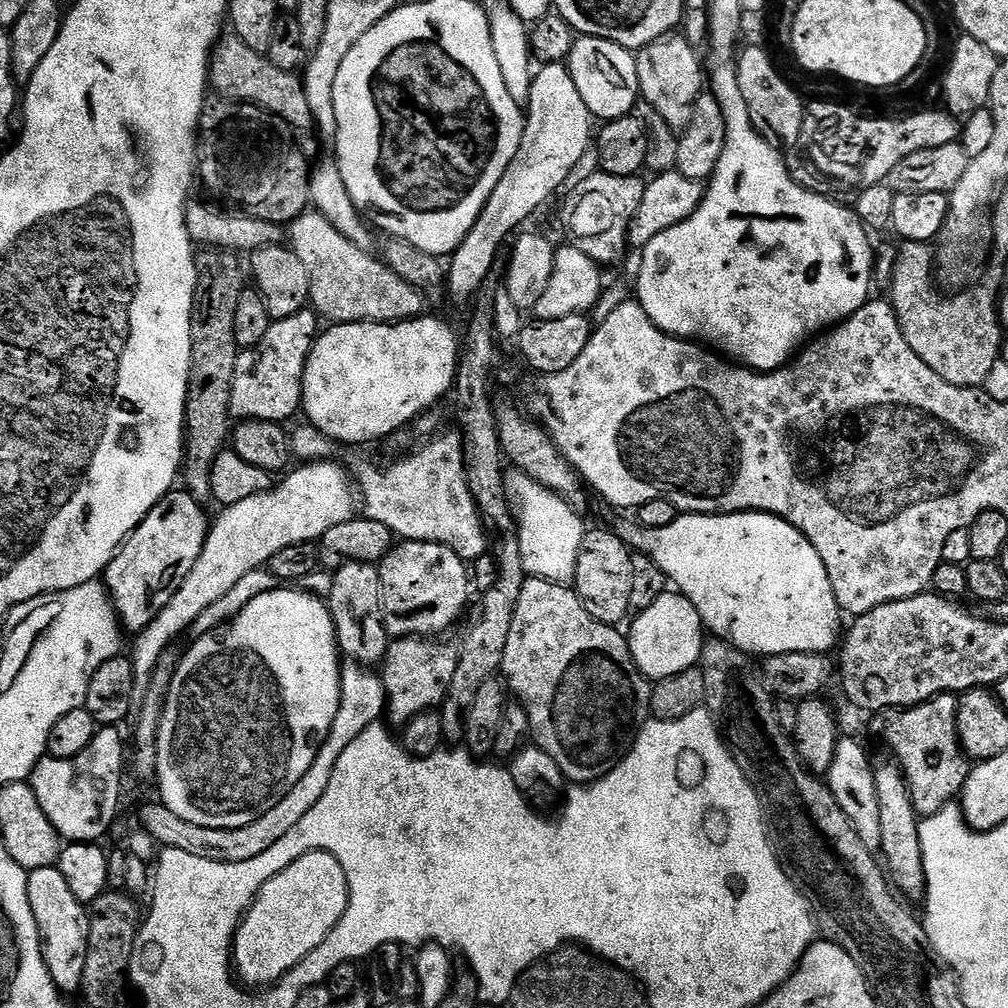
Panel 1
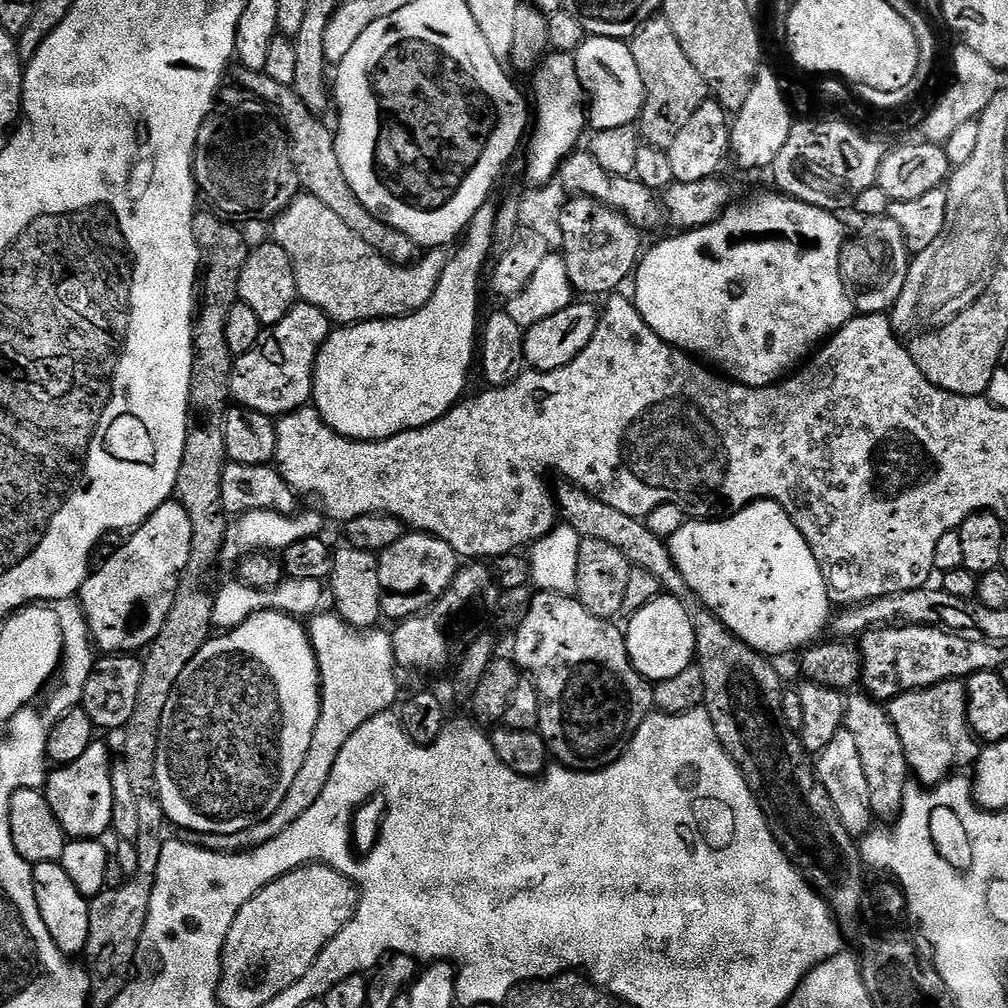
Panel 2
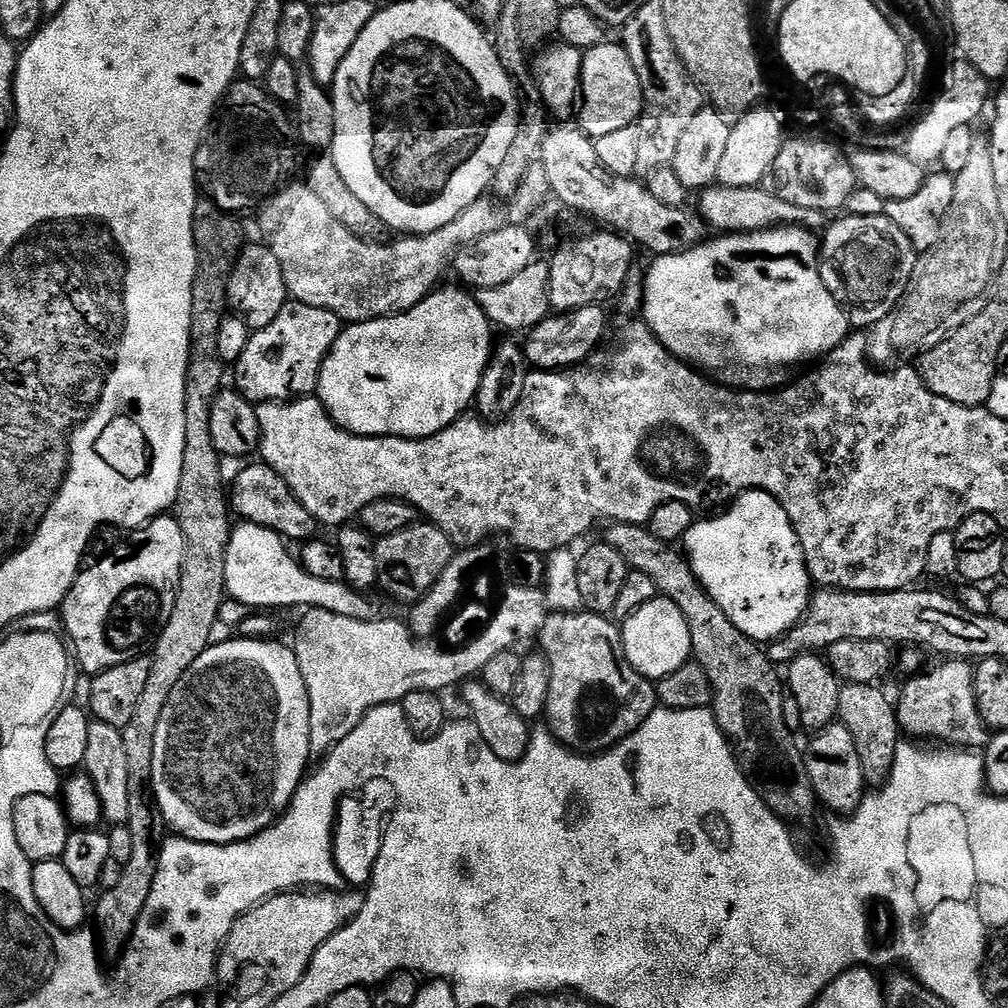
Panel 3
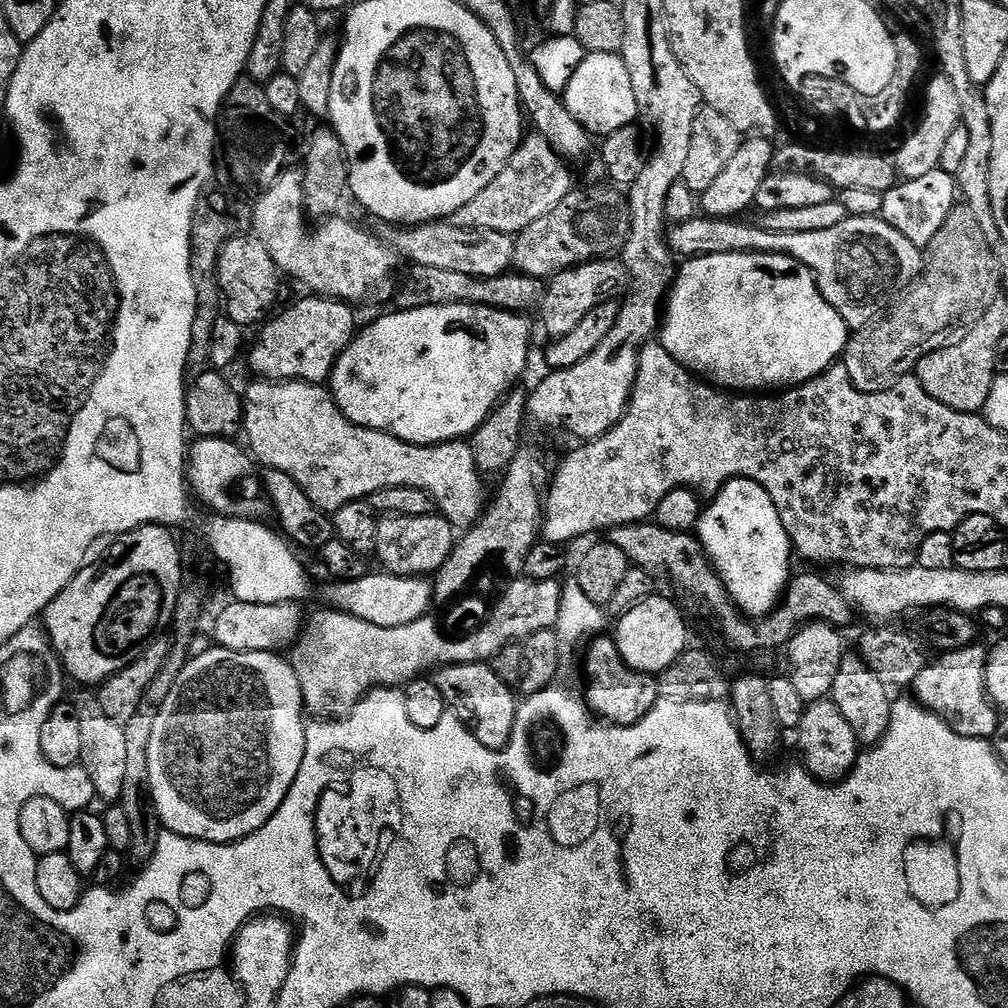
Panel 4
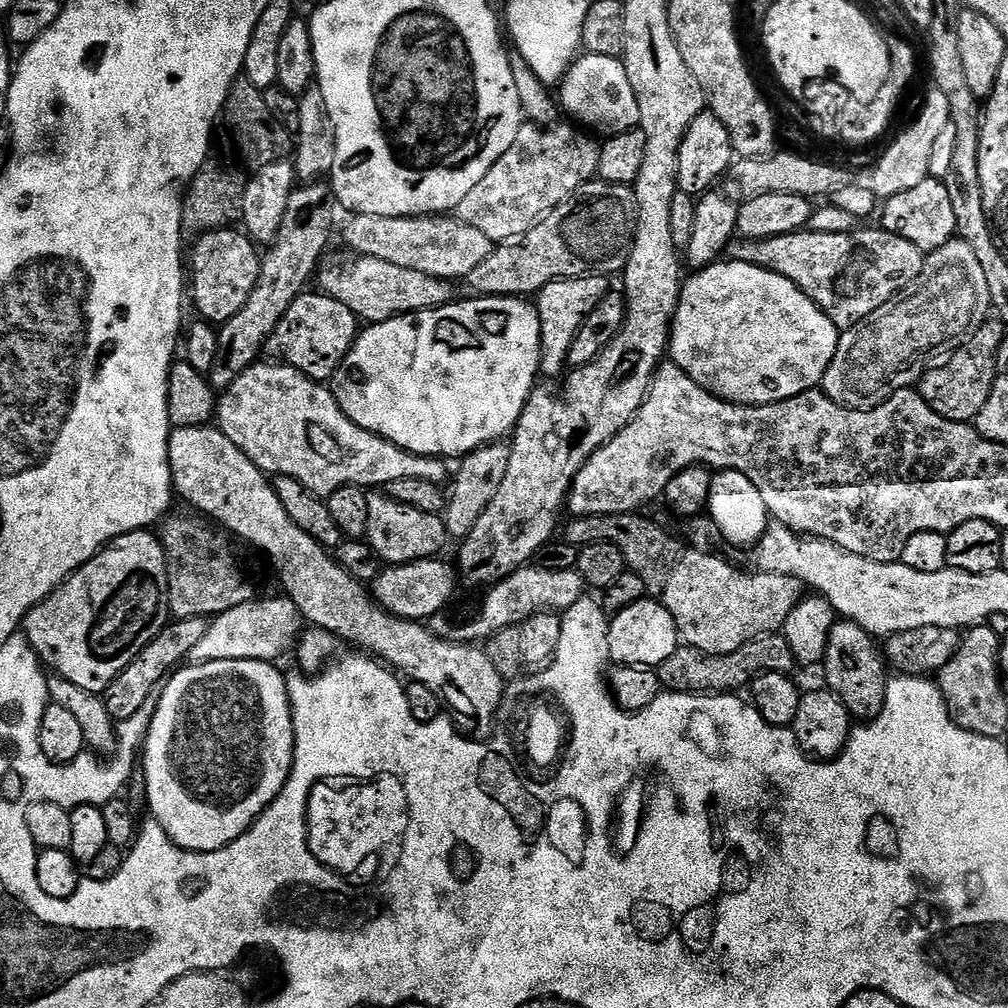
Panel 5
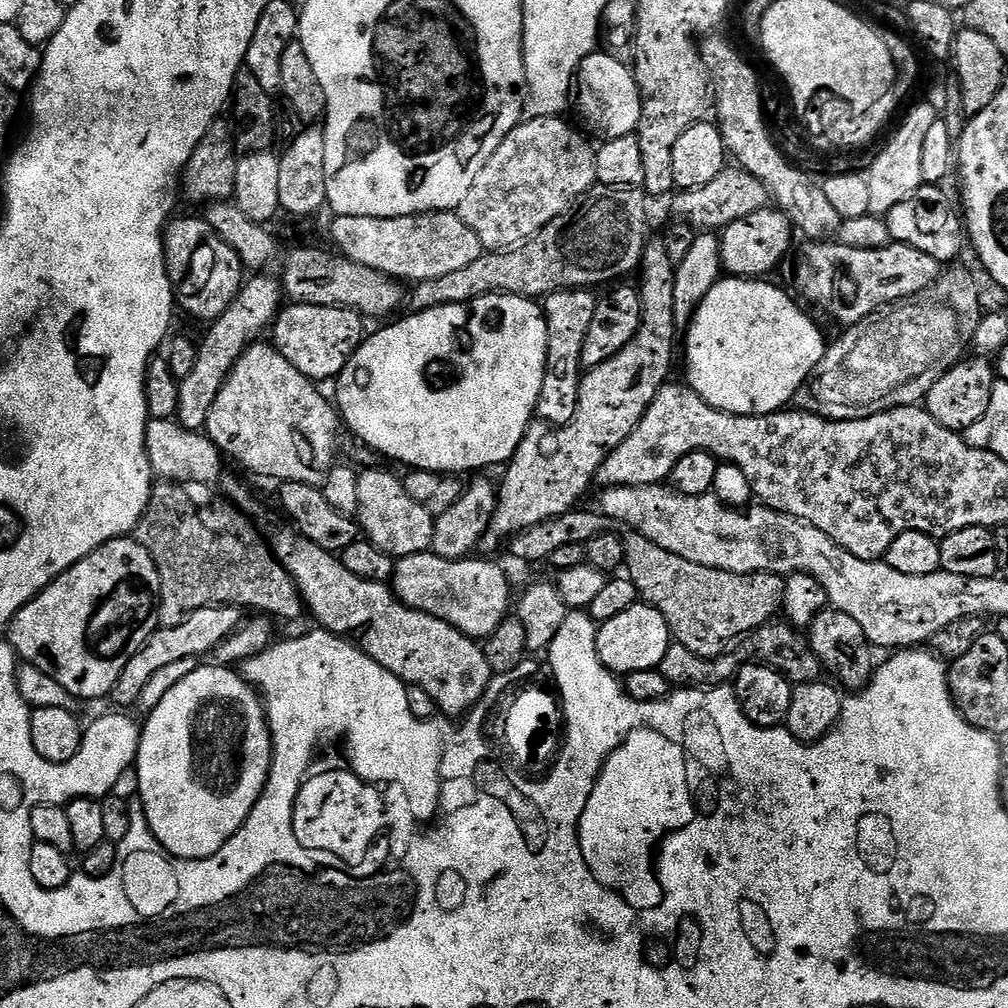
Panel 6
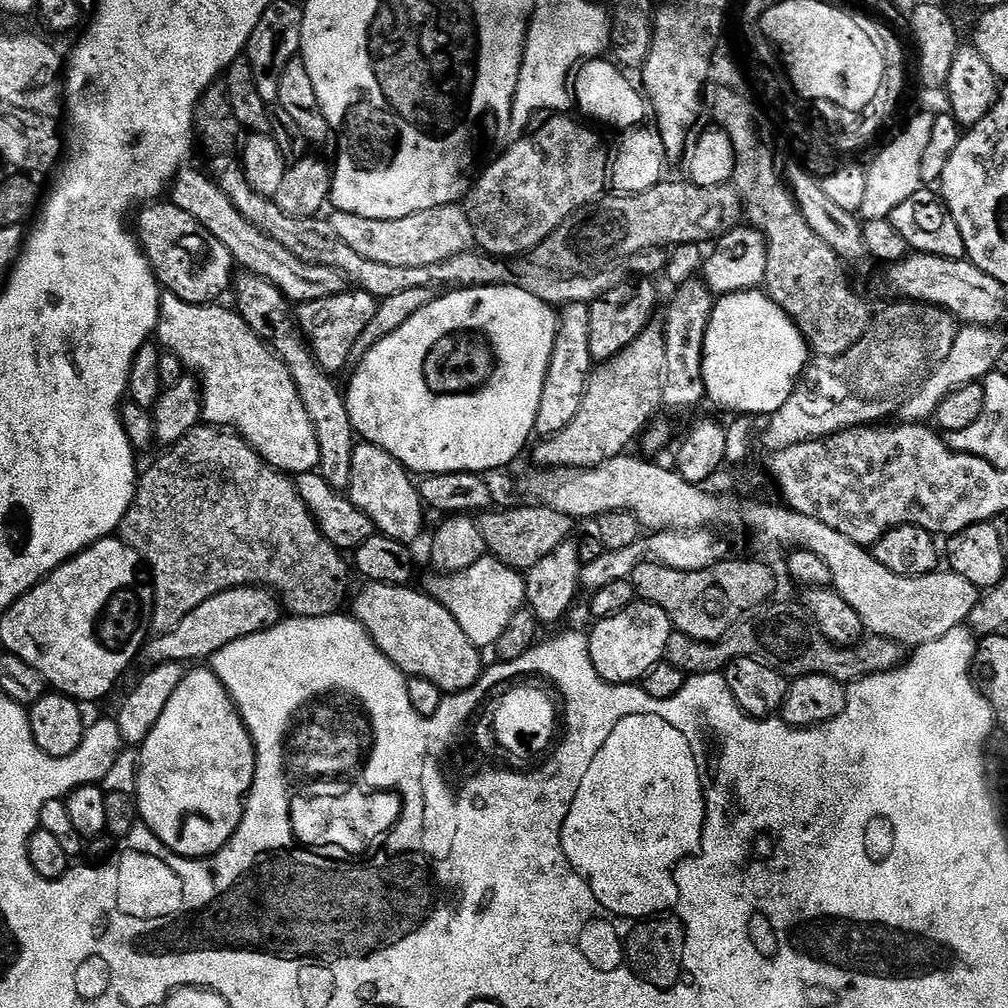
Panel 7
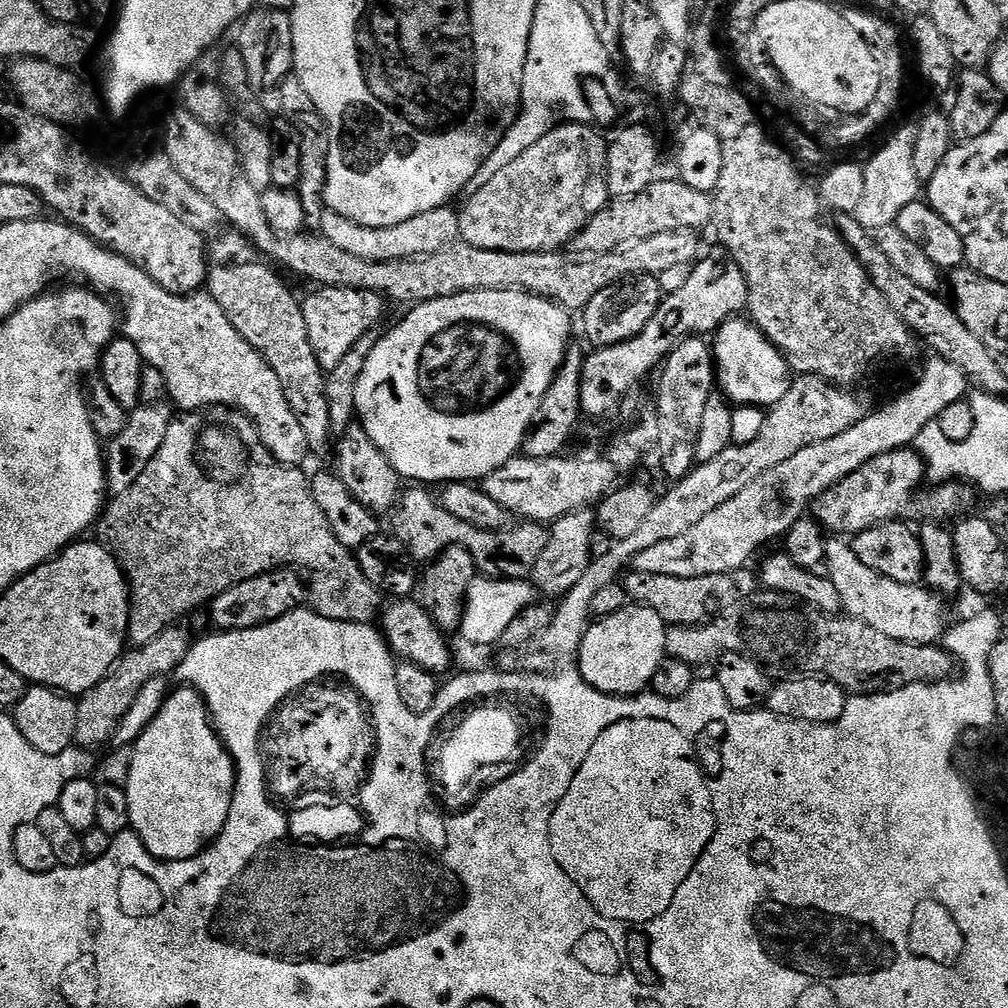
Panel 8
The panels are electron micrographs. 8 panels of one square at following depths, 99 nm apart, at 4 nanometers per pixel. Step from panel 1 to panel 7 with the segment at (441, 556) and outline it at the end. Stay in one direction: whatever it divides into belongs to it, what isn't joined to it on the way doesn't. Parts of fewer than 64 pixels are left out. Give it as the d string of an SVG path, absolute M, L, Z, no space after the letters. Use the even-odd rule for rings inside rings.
M357 443L352 458L350 482L346 489L348 499L354 506L358 506L358 510L362 510L362 514L366 514L366 518L370 518L370 522L374 522L379 535L411 545L412 540L419 538L426 515L424 503L420 501L417 481L398 462L398 458L394 458L377 444Z

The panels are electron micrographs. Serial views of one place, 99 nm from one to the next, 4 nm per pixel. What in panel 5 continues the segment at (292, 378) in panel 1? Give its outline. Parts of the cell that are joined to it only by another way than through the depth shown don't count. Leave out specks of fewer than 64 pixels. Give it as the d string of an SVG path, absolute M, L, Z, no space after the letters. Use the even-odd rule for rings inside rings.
M306 290L290 306L290 310L282 314L282 322L278 322L274 334L270 334L266 352L269 357L289 364L312 380L328 382L340 369L357 335L358 321L350 306L342 306L342 302L319 291Z

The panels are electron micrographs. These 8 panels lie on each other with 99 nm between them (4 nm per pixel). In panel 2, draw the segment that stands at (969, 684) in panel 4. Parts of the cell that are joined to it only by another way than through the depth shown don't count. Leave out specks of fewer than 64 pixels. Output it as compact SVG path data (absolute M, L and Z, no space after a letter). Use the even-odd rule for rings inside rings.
M960 678L944 680L916 692L904 692L887 701L888 717L898 730L898 738L902 738L902 750L906 750L906 762L911 775L915 779L917 776L921 785L941 784L957 770L971 769L980 757L982 744L968 725L964 686L965 681Z

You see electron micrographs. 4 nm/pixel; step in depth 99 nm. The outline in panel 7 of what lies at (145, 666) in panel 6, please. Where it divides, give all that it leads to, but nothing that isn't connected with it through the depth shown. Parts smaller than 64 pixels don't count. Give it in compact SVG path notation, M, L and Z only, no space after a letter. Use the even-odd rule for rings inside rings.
M231 588L222 594L214 594L214 598L206 598L206 602L202 602L202 606L190 610L190 614L186 614L186 618L182 618L182 622L178 622L178 626L174 626L174 630L161 636L153 635L145 640L144 647L140 649L138 660L139 663L144 663L144 666L157 664L184 666L187 665L187 660L204 662L214 654L218 654L218 650L222 650L222 646L230 646L230 642L238 642L242 638L250 638L254 634L270 630L275 624L280 623L281 619L282 605L275 592L267 588Z

